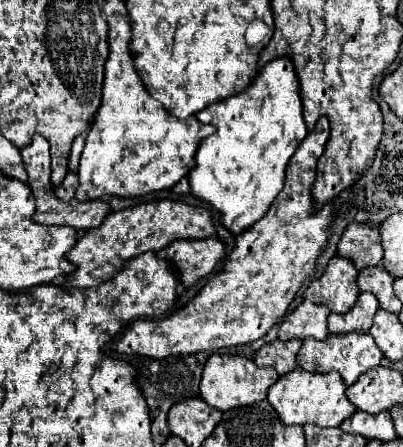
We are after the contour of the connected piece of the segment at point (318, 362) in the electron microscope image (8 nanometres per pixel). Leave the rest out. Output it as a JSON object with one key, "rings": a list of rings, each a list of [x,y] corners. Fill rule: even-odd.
{"rings":[[[350,332],[350,334],[330,334],[326,340],[314,340],[308,338],[304,340],[296,362],[302,370],[306,372],[330,372],[336,370],[340,372],[342,380],[346,386],[352,386],[360,374],[364,374],[366,370],[378,366],[382,360],[382,352],[376,346],[376,342],[372,340],[372,336],[368,332]]]}

